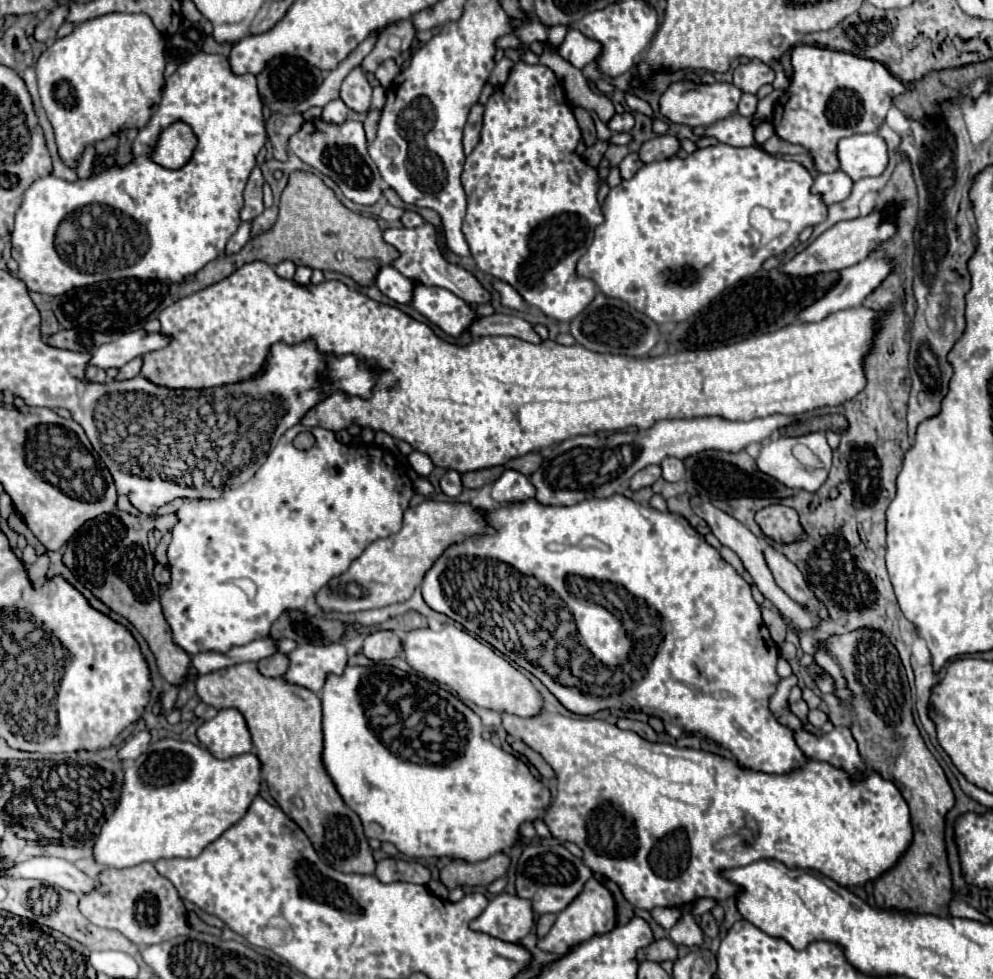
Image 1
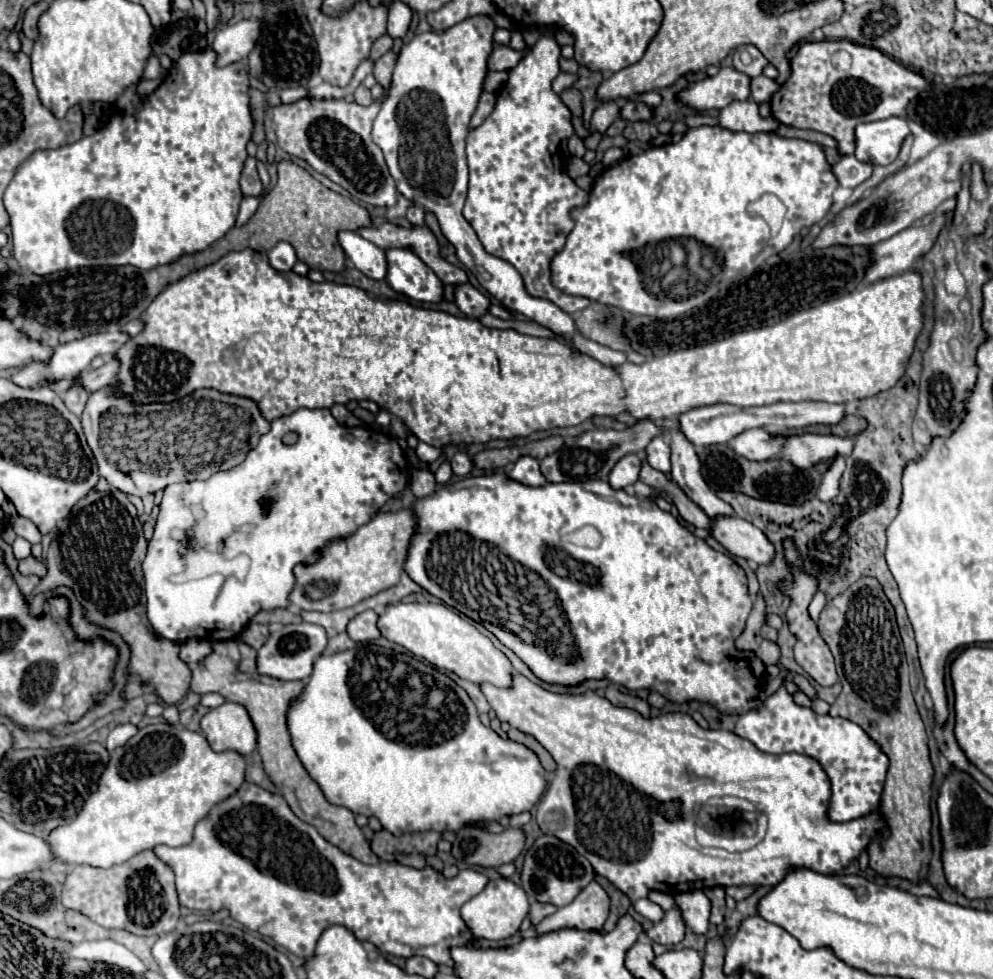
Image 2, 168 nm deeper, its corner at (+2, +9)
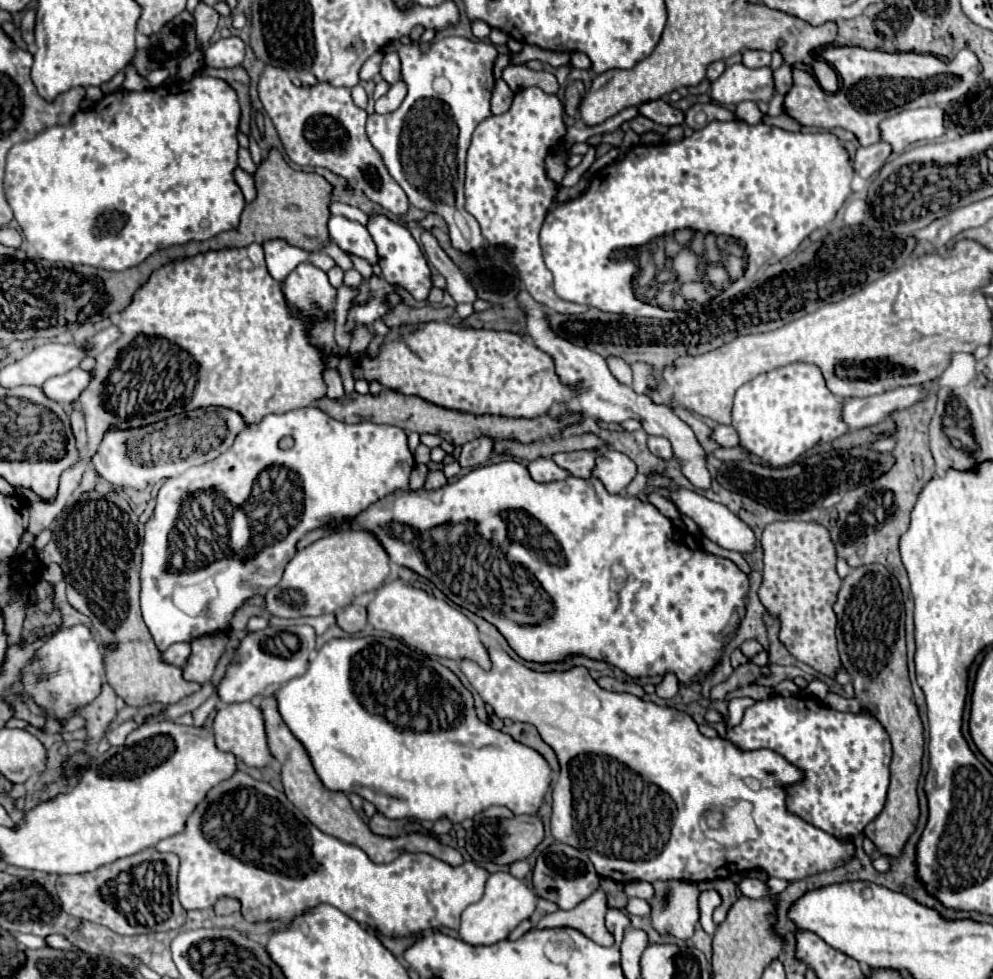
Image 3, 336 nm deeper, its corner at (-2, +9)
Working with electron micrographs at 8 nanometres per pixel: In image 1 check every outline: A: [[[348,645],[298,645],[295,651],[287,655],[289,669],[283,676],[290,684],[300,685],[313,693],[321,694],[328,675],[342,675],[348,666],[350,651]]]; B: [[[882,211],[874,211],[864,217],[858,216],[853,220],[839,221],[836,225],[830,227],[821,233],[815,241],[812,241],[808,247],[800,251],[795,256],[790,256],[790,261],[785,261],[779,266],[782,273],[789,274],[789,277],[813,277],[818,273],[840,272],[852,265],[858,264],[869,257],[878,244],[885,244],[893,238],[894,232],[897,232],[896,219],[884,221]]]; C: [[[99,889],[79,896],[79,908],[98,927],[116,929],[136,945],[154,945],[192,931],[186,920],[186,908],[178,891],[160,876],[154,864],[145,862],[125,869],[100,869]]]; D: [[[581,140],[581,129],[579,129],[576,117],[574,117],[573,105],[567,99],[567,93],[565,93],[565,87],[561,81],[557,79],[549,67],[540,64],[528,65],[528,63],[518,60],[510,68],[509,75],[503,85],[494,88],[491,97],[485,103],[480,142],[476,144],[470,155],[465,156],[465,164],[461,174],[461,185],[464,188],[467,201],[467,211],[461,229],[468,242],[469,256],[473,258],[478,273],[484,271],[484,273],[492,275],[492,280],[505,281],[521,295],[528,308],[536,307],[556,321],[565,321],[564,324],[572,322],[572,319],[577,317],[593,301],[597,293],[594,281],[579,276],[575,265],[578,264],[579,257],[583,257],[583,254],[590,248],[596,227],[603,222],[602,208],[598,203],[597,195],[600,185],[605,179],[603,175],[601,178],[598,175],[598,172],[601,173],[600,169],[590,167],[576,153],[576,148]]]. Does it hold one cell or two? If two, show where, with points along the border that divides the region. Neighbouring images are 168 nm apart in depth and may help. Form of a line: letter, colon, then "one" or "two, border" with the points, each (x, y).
A: one
B: one
C: one
D: one

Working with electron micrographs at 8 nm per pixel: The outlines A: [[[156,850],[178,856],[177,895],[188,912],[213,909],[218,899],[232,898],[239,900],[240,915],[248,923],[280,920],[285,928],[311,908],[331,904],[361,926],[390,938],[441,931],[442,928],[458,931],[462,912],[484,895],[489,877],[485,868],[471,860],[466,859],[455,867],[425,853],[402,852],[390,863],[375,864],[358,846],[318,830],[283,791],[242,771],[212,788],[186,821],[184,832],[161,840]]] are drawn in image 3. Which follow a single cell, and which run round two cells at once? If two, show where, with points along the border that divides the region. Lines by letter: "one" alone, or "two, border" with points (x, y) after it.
A: one

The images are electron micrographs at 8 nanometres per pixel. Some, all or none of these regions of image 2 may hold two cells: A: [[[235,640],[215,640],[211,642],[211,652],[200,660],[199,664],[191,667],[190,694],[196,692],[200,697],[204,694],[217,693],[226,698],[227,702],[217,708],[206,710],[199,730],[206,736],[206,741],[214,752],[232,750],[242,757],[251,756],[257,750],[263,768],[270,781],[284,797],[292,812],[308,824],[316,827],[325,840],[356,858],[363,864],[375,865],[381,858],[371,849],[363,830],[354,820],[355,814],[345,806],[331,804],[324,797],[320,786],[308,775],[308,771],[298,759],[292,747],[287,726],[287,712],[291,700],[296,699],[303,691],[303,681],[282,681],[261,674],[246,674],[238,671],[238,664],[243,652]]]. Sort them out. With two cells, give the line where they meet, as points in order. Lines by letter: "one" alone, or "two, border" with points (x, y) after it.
A: two, border (227, 701), (239, 703), (249, 715), (256, 733), (256, 749)

